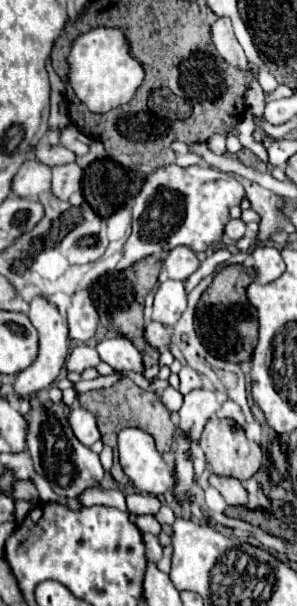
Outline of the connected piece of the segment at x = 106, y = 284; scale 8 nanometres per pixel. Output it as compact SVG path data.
M146 258L140 264L136 264L130 270L122 270L122 272L110 272L106 276L100 278L100 282L94 286L94 298L96 298L96 308L100 314L102 324L112 330L112 332L120 332L122 336L126 336L144 356L144 366L150 368L158 362L158 350L150 348L150 344L144 340L144 298L150 292L150 288L156 284L158 278L158 268L160 262L156 258Z

